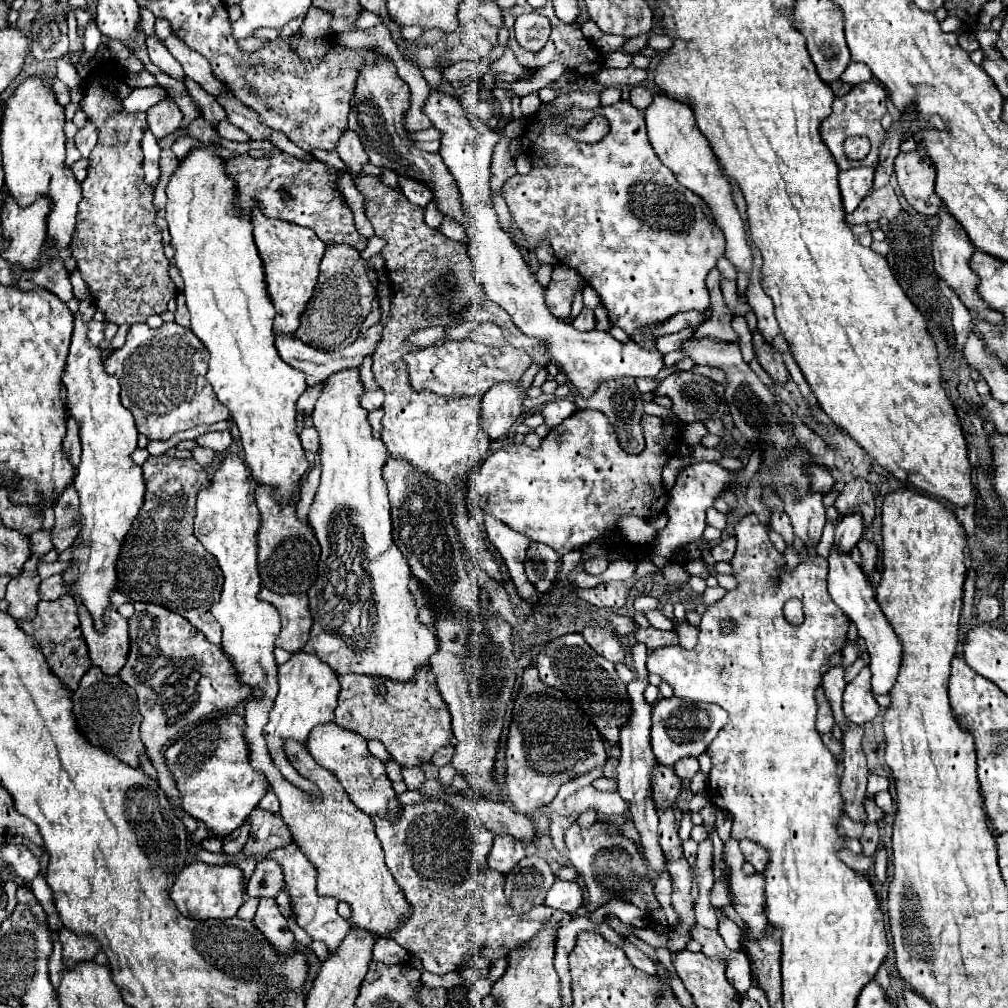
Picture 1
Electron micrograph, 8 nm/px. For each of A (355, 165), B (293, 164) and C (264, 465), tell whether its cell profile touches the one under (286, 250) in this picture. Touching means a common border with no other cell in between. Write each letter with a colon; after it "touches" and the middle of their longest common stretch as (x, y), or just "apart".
A: apart
B: touches (289, 222)
C: touches (263, 275)

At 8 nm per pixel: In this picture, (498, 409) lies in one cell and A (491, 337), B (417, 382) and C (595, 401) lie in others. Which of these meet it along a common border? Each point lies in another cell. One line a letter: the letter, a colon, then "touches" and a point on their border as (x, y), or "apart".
A: apart
B: touches (496, 385)
C: apart

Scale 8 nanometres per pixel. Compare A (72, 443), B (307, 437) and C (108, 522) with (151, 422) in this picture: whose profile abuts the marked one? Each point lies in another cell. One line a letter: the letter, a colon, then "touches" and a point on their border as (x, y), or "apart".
A: apart
B: apart
C: touches (119, 395)

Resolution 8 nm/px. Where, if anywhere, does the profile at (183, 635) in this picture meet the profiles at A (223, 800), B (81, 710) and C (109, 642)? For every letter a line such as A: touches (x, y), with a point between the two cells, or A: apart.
A: touches (170, 772)
B: touches (139, 711)
C: touches (128, 648)

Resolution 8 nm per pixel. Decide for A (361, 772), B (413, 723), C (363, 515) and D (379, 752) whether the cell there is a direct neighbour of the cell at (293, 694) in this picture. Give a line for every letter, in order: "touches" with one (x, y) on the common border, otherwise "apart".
A: touches (313, 729)
B: touches (337, 697)
C: touches (321, 660)
D: apart

